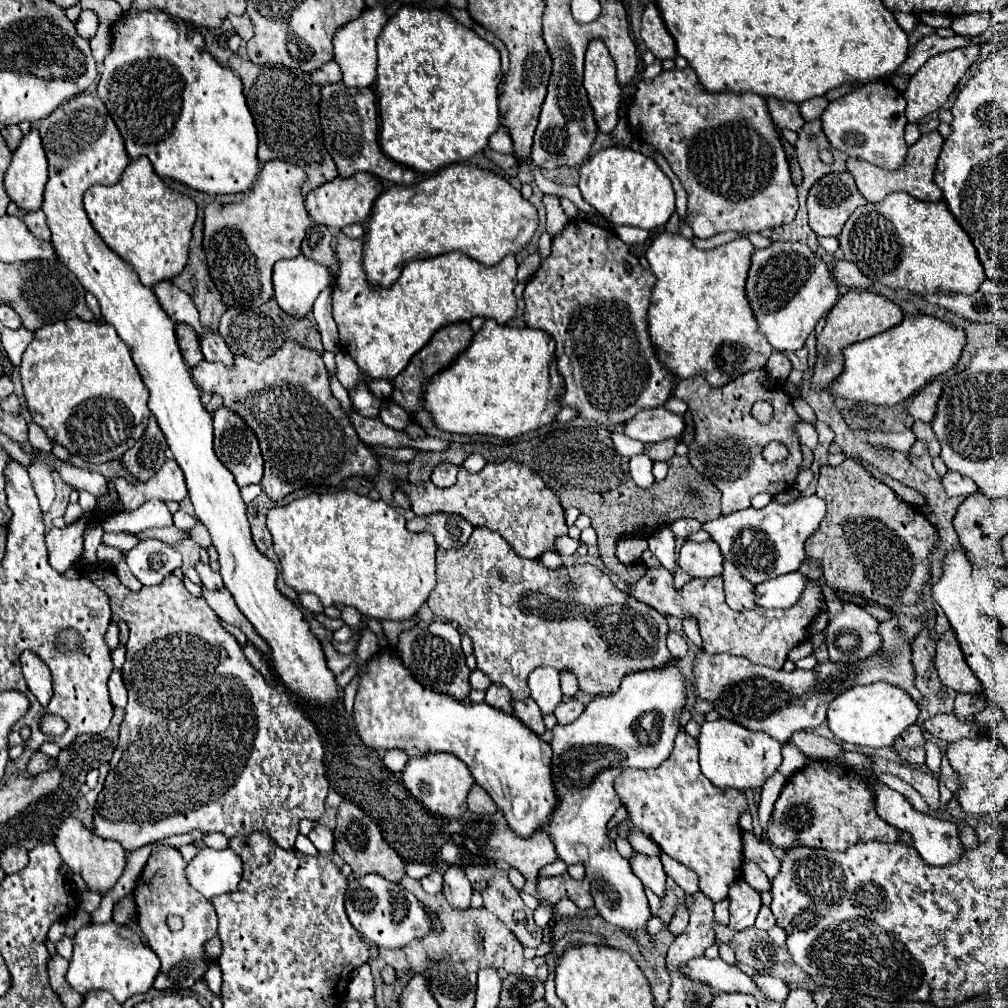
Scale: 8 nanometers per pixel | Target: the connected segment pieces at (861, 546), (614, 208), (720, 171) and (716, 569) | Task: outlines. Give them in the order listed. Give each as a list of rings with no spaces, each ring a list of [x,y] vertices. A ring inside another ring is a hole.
[[[850,458],[836,468],[820,470],[816,494],[826,500],[828,512],[820,528],[804,542],[804,550],[806,556],[822,560],[826,586],[864,596],[886,608],[914,604],[930,578],[928,556],[938,540],[936,528],[924,514],[876,480],[862,462]]]
[[[606,148],[596,152],[580,168],[578,188],[582,198],[614,226],[638,226],[644,230],[662,228],[674,214],[674,190],[670,178],[658,164],[630,148]]]
[[[686,66],[684,70],[680,68],[674,68],[674,70],[662,70],[656,78],[652,80],[640,80],[638,82],[638,88],[636,88],[636,94],[634,94],[634,102],[632,106],[628,108],[628,124],[630,124],[630,130],[640,136],[644,142],[652,144],[666,160],[668,164],[672,166],[674,174],[680,178],[686,194],[688,194],[688,212],[686,212],[686,224],[694,230],[694,236],[696,238],[710,238],[714,234],[720,234],[720,232],[728,232],[728,230],[734,230],[734,232],[762,232],[766,228],[778,228],[778,226],[784,226],[784,224],[790,224],[798,212],[798,196],[796,196],[796,186],[792,184],[792,178],[790,178],[790,170],[788,170],[788,160],[786,160],[786,154],[784,154],[784,148],[782,148],[782,142],[780,142],[780,136],[776,132],[776,126],[774,122],[770,122],[770,114],[766,112],[766,100],[758,94],[752,94],[752,92],[744,92],[744,94],[734,94],[734,92],[708,92],[704,90],[704,86],[700,84],[696,72]]]
[[[714,540],[684,542],[678,554],[678,566],[692,578],[712,578],[722,574],[722,554]]]

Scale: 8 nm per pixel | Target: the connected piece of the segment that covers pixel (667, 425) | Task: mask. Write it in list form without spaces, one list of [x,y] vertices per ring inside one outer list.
[[[650,408],[638,412],[634,418],[624,422],[624,434],[644,444],[660,442],[666,438],[680,438],[684,430],[684,418],[668,412],[666,408]]]

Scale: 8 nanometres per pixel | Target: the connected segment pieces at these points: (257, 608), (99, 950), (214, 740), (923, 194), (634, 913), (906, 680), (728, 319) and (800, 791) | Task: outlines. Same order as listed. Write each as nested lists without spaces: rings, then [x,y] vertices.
[[[78,94],[78,96],[70,98],[68,102],[64,102],[60,108],[56,108],[50,116],[40,120],[38,130],[40,130],[42,146],[44,146],[44,152],[48,158],[48,182],[46,182],[46,190],[44,190],[42,212],[48,218],[48,226],[52,232],[52,246],[54,246],[58,258],[78,276],[80,284],[90,294],[94,294],[98,298],[104,320],[110,322],[116,328],[118,336],[130,346],[134,364],[140,370],[140,376],[150,390],[148,408],[156,416],[156,420],[158,420],[158,424],[166,436],[166,442],[168,442],[178,466],[182,468],[182,472],[186,476],[186,488],[188,488],[190,500],[194,504],[196,518],[208,528],[212,544],[218,550],[218,562],[220,562],[220,574],[224,580],[224,588],[234,596],[240,612],[244,612],[244,616],[250,620],[254,630],[270,646],[274,670],[280,676],[280,680],[284,682],[284,686],[314,708],[334,710],[338,704],[338,684],[334,680],[334,674],[326,666],[326,658],[324,658],[320,640],[310,630],[310,624],[306,622],[302,610],[276,588],[276,576],[278,576],[276,564],[268,556],[264,556],[252,540],[250,524],[246,520],[246,504],[240,496],[240,488],[234,482],[232,472],[218,460],[218,456],[212,448],[212,414],[208,414],[206,408],[202,406],[200,390],[194,384],[194,380],[186,368],[186,362],[182,360],[182,354],[180,354],[180,348],[178,348],[176,336],[174,336],[174,322],[166,316],[166,312],[162,312],[158,298],[154,296],[152,288],[138,284],[138,276],[134,276],[130,264],[126,264],[124,260],[118,258],[118,254],[112,254],[110,248],[106,248],[104,240],[94,232],[94,228],[92,228],[92,224],[84,212],[84,206],[82,206],[84,192],[96,184],[116,184],[120,180],[122,172],[126,170],[126,166],[130,164],[130,158],[126,156],[126,150],[122,144],[122,136],[120,136],[114,120],[112,120],[112,116],[106,112],[106,108],[98,100],[98,96]]]
[[[116,922],[88,924],[80,928],[72,940],[74,954],[66,972],[66,980],[82,996],[92,990],[106,990],[116,998],[116,1002],[126,1002],[130,996],[144,994],[152,988],[160,960],[132,928],[120,926]]]
[[[96,564],[82,570],[82,576],[92,580],[108,598],[112,606],[112,622],[124,620],[130,628],[130,638],[128,638],[128,652],[126,652],[126,662],[122,666],[122,678],[124,686],[128,690],[128,704],[124,708],[126,716],[120,724],[120,740],[114,750],[114,756],[110,760],[110,772],[106,778],[106,784],[98,796],[98,806],[94,812],[94,832],[102,838],[118,840],[128,852],[138,850],[140,846],[164,840],[174,834],[188,834],[192,830],[200,832],[220,832],[224,836],[234,836],[238,832],[252,832],[252,830],[264,830],[270,834],[272,840],[276,840],[278,846],[282,848],[294,848],[294,840],[298,836],[298,822],[302,818],[308,820],[320,820],[324,814],[324,800],[328,794],[328,780],[324,774],[324,746],[320,742],[318,732],[310,724],[308,718],[292,704],[288,702],[286,696],[278,694],[266,680],[264,676],[250,666],[246,660],[240,644],[236,644],[236,638],[226,632],[220,624],[220,618],[214,614],[214,610],[202,600],[192,596],[180,578],[174,574],[166,576],[158,586],[142,586],[138,592],[128,590],[114,574],[114,568],[108,564]]]
[[[928,132],[928,134],[922,134],[920,140],[910,146],[904,164],[898,170],[884,170],[880,166],[874,166],[874,164],[870,164],[866,160],[858,160],[858,158],[848,158],[846,168],[854,176],[858,192],[868,202],[880,202],[886,194],[892,194],[892,192],[898,192],[898,190],[908,192],[908,194],[912,194],[914,198],[920,198],[920,200],[938,202],[938,200],[942,200],[942,190],[932,180],[932,172],[936,168],[936,158],[942,150],[942,144],[944,144],[944,140],[938,132]]]
[[[672,660],[670,666],[660,668],[658,672],[634,672],[634,674],[626,676],[626,680],[622,680],[618,692],[614,692],[614,694],[610,694],[610,696],[596,696],[596,698],[586,706],[586,710],[582,712],[582,716],[576,718],[572,724],[566,724],[566,726],[556,724],[556,726],[552,728],[552,734],[554,734],[554,736],[552,736],[552,742],[550,742],[552,754],[554,754],[554,756],[552,756],[552,776],[554,776],[552,782],[554,782],[554,792],[556,792],[558,802],[556,802],[556,808],[554,808],[554,812],[552,812],[550,820],[548,820],[548,832],[550,832],[550,836],[554,838],[556,854],[558,854],[558,858],[562,858],[566,864],[572,864],[572,862],[582,862],[582,864],[584,864],[586,876],[590,876],[590,884],[594,886],[594,888],[592,888],[592,896],[594,896],[598,914],[600,914],[606,922],[610,922],[612,926],[616,926],[616,928],[626,928],[626,930],[636,932],[636,942],[638,942],[638,944],[642,944],[642,940],[638,940],[638,936],[646,936],[646,944],[642,944],[642,946],[646,946],[646,948],[652,948],[652,936],[646,934],[646,930],[644,930],[646,920],[650,918],[650,908],[648,908],[648,900],[646,900],[646,896],[644,896],[644,886],[642,886],[642,882],[636,878],[636,874],[632,872],[630,862],[618,854],[614,842],[608,838],[608,822],[612,820],[612,816],[616,814],[616,810],[622,806],[622,802],[620,802],[620,798],[616,796],[616,790],[614,790],[614,780],[616,780],[616,776],[618,776],[620,772],[624,772],[624,770],[628,770],[628,768],[644,768],[644,770],[656,768],[656,766],[660,766],[660,764],[670,756],[672,746],[674,746],[674,736],[676,736],[678,730],[680,730],[680,722],[678,722],[678,720],[680,720],[682,710],[684,710],[684,678],[682,678],[682,674],[680,674],[676,662]]]
[[[892,614],[892,618],[888,622],[880,624],[880,632],[884,638],[882,644],[882,652],[866,658],[864,662],[858,664],[834,664],[834,662],[824,662],[818,664],[814,670],[794,670],[794,672],[784,672],[784,670],[772,670],[768,666],[756,666],[746,658],[740,656],[730,656],[730,654],[708,654],[704,650],[700,650],[696,654],[694,660],[694,692],[696,698],[700,700],[708,700],[714,704],[714,710],[732,722],[738,722],[742,726],[746,726],[748,730],[760,730],[770,734],[772,738],[776,738],[778,742],[788,742],[788,738],[798,732],[798,730],[814,730],[816,726],[820,726],[826,720],[826,708],[828,704],[840,696],[844,692],[844,688],[852,688],[858,684],[872,684],[878,680],[890,682],[894,686],[900,686],[904,690],[910,690],[914,686],[914,668],[910,662],[910,642],[912,638],[918,634],[920,630],[920,622],[912,616],[906,614]]]
[[[662,232],[652,240],[646,258],[650,262],[652,274],[656,276],[656,284],[652,288],[648,308],[648,334],[658,360],[676,380],[702,374],[712,388],[720,388],[748,370],[764,366],[770,358],[772,348],[762,332],[758,332],[754,314],[750,312],[750,304],[744,294],[752,252],[754,246],[748,238],[736,238],[712,250],[698,250],[694,248],[692,240],[686,240],[680,234]]]
[[[812,762],[796,772],[796,776],[790,776],[774,804],[772,822],[768,824],[766,836],[768,842],[774,846],[786,850],[792,846],[814,846],[814,848],[826,848],[826,850],[846,850],[848,846],[856,842],[868,842],[868,840],[880,840],[880,842],[896,842],[898,830],[890,824],[886,824],[874,810],[874,796],[872,790],[866,786],[860,776],[856,776],[850,768],[842,764],[826,764],[826,762]]]

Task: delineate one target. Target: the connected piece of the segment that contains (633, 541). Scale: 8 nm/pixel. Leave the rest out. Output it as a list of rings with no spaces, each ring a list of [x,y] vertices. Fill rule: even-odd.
[[[626,536],[618,542],[618,560],[624,564],[636,564],[640,562],[642,552],[648,548],[648,542],[638,536]]]

